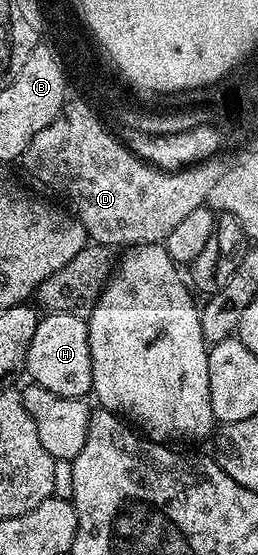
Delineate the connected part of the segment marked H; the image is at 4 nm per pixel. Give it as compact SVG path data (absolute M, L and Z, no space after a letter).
M48 312L39 319L36 335L32 338L32 346L28 346L25 375L44 390L52 390L52 394L60 394L60 398L76 398L81 400L91 395L92 354L88 346L88 323L83 317L67 312Z

